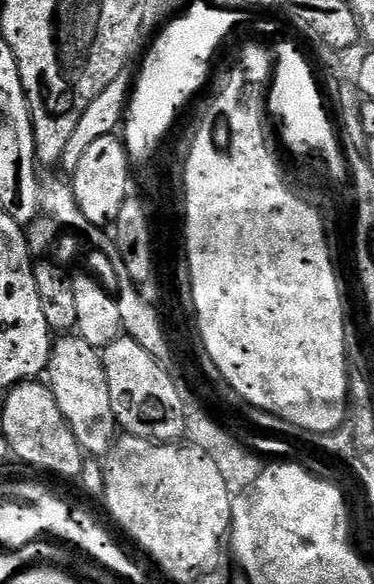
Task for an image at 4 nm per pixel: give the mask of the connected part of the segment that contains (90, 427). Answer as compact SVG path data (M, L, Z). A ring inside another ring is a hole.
M80 335L58 336L49 357L47 381L82 450L89 455L108 454L119 426L111 411L111 391L107 391L107 375L99 350Z

